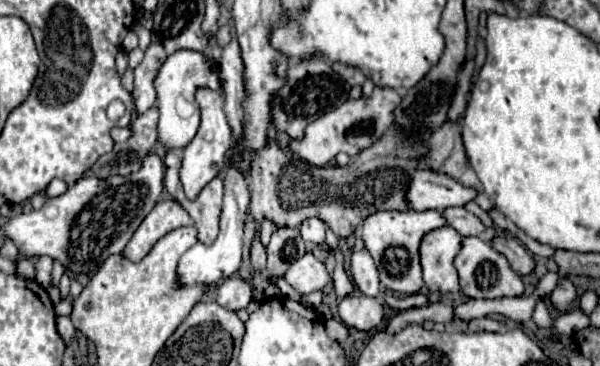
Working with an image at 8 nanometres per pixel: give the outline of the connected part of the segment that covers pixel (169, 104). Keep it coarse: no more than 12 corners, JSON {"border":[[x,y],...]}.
{"border":[[178,50],[154,80],[158,140],[186,148],[198,86],[220,86],[202,52]]}

